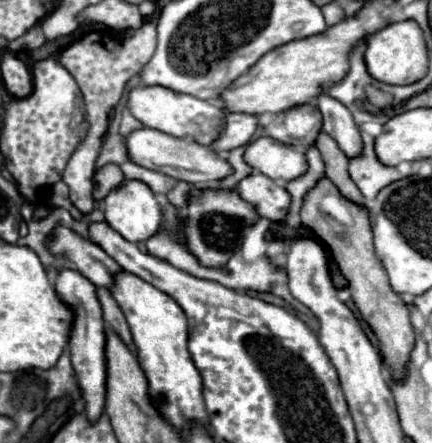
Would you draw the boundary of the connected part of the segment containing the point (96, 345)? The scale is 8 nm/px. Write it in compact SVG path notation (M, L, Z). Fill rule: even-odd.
M63 268L55 276L55 290L61 296L61 300L75 310L75 324L71 328L71 338L69 338L71 362L77 374L81 396L85 400L85 418L91 424L95 424L105 410L105 382L107 382L107 364L105 364L107 336L105 336L105 322L103 322L101 302L97 296L97 286L89 282L79 270Z

